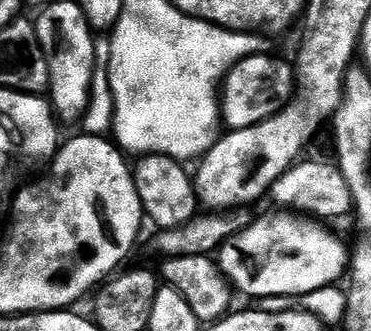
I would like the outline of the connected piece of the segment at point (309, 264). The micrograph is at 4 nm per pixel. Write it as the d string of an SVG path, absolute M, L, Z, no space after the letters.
M276 213L265 219L257 218L245 231L239 231L230 237L218 252L220 270L237 292L240 291L252 299L262 297L278 297L279 295L305 295L314 293L314 289L333 286L340 274L347 272L350 267L350 251L336 235L327 231L327 226L313 221L308 217L297 217L292 213Z

